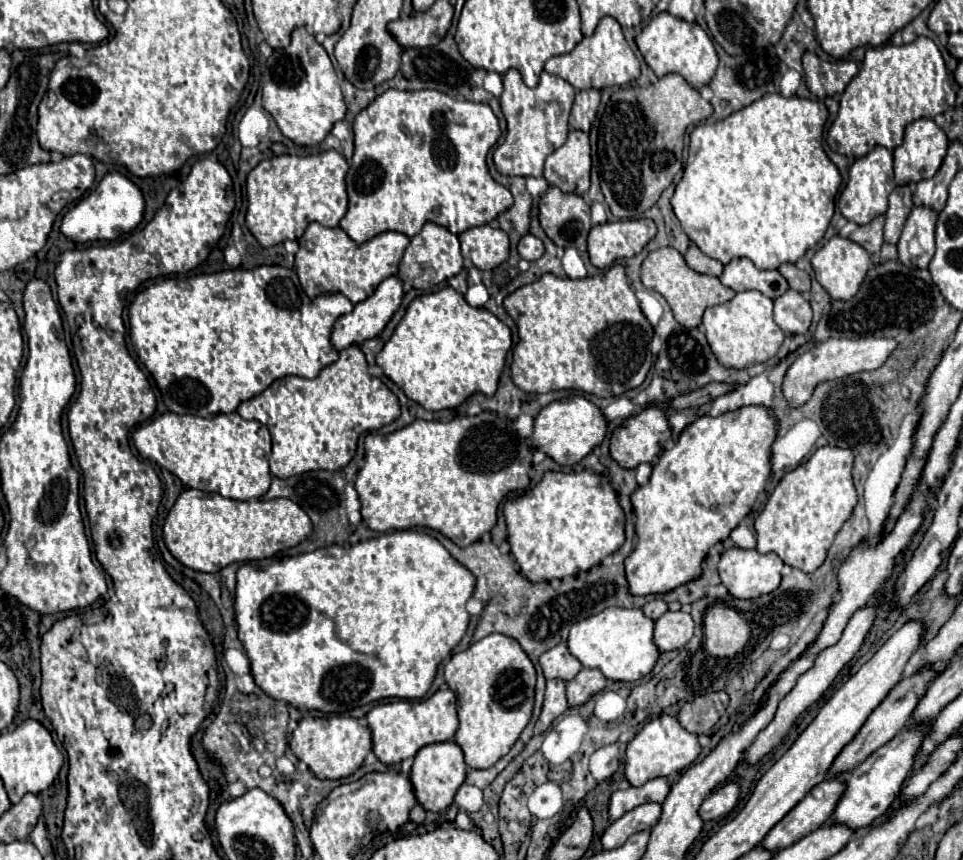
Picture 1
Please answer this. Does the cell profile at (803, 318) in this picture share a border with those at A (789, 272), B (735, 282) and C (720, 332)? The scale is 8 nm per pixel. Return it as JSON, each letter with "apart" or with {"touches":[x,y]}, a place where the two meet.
{"A":{"touches":[798,291]},"B":{"touches":[782,294]},"C":{"touches":[776,322]}}

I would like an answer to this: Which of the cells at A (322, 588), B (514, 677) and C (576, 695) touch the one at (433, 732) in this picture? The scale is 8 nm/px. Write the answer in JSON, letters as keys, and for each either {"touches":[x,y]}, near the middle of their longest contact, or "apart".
{"A":{"touches":[411,699]},"B":{"touches":[457,710]},"C":"apart"}

